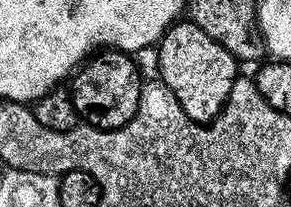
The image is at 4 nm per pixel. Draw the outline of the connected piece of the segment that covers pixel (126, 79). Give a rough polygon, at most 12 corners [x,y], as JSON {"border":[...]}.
{"border":[[120,49],[87,58],[69,81],[80,122],[120,129],[144,78]]}

